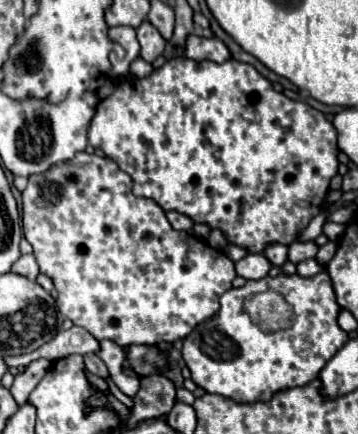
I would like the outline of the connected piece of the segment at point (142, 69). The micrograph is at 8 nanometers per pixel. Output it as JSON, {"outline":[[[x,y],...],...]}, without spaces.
{"outline":[[[137,58],[137,60],[131,62],[131,74],[133,74],[133,76],[141,78],[141,76],[147,76],[147,74],[151,74],[151,72],[153,72],[153,66],[151,66],[149,62],[145,62],[143,58]]]}

